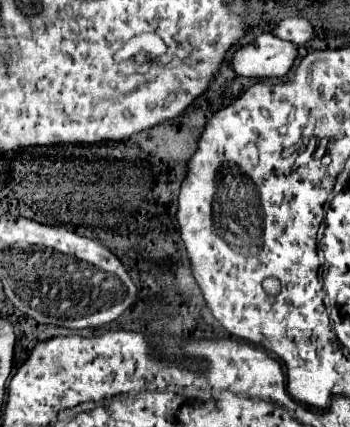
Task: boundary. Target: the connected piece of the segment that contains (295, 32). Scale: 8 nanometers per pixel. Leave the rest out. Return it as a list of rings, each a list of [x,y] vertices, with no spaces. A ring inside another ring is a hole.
[[[300,17],[282,19],[280,23],[274,25],[272,33],[276,37],[280,37],[284,41],[290,41],[290,43],[296,43],[296,45],[306,45],[314,37],[312,25],[306,19],[300,19]]]

